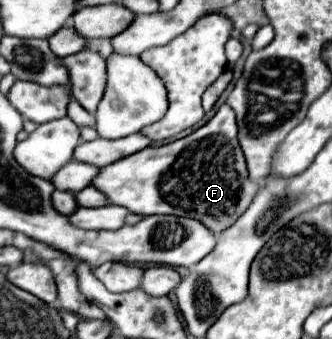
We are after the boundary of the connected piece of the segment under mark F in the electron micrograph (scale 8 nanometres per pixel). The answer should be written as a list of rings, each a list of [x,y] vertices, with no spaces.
[[[222,105],[206,125],[202,125],[198,131],[190,133],[184,139],[160,147],[148,147],[144,151],[138,151],[134,155],[128,155],[120,161],[102,167],[100,173],[94,177],[92,185],[106,195],[108,203],[126,207],[130,213],[142,217],[156,213],[192,217],[204,221],[204,225],[208,225],[208,229],[212,229],[212,233],[216,235],[228,229],[244,213],[244,209],[248,209],[248,205],[260,189],[258,183],[250,183],[248,179],[244,155],[236,139],[236,115],[228,105]]]

